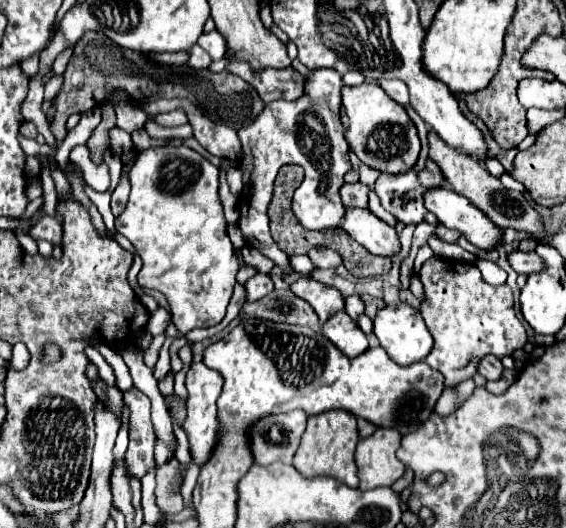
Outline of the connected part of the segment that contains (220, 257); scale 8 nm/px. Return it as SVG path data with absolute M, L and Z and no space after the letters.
M185 145L149 147L139 153L135 165L131 167L129 183L129 203L115 219L115 229L133 243L139 257L143 259L139 285L157 289L167 297L173 323L185 335L197 327L213 327L221 323L233 293L235 275L239 271L239 257L229 241L227 219L223 215L223 205L219 203L219 167Z

